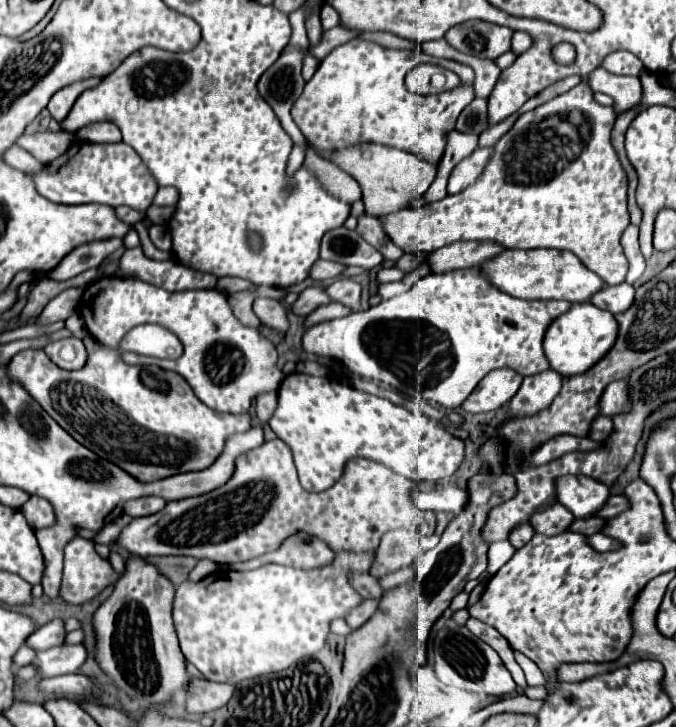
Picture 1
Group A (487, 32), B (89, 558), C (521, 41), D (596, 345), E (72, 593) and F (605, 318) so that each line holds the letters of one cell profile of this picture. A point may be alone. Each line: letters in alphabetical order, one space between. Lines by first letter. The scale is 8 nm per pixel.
A
B E
C
D F

